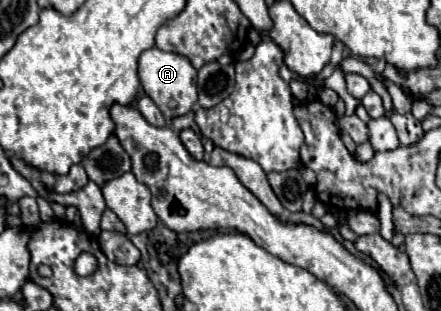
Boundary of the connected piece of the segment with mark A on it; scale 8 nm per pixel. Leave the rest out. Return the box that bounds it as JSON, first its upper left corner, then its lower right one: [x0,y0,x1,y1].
[138,47,198,117]

